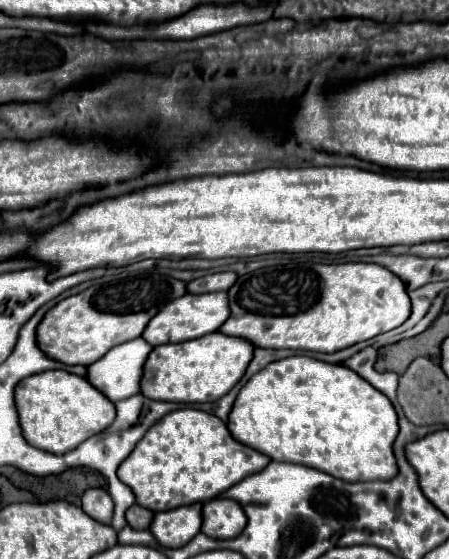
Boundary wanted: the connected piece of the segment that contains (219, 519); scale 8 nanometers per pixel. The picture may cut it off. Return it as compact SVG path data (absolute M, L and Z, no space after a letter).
M226 497L206 501L202 517L204 517L202 533L214 539L232 539L240 535L248 521L240 503Z

